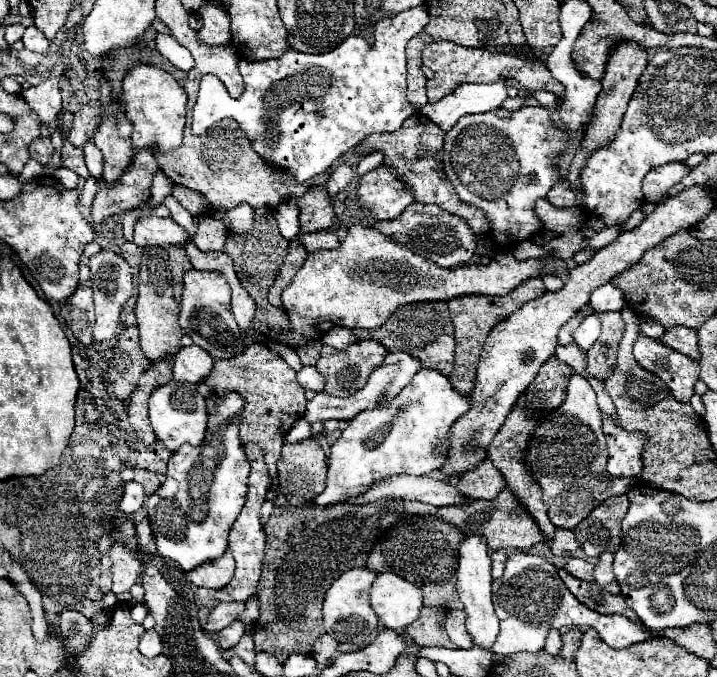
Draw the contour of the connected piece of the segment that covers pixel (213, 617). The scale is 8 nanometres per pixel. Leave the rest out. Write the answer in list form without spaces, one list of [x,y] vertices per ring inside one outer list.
[[[229,602],[229,604],[217,604],[211,614],[207,616],[207,624],[203,626],[205,632],[219,632],[225,626],[229,626],[233,620],[237,620],[237,616],[243,612],[245,604],[239,602]]]

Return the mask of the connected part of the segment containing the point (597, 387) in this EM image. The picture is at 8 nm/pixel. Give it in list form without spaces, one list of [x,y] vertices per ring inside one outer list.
[[[587,376],[587,380],[589,380],[589,384],[593,386],[593,390],[595,390],[595,394],[597,394],[597,404],[599,404],[599,408],[601,408],[601,412],[609,414],[611,418],[617,418],[617,414],[615,414],[615,406],[613,406],[613,402],[611,402],[611,398],[609,398],[605,386],[599,384],[599,380],[591,380],[589,376]]]

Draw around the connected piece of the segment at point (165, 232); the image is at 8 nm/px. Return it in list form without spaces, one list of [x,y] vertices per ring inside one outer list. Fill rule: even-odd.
[[[141,216],[135,222],[135,244],[137,246],[183,246],[191,236],[175,224],[171,218],[157,216]]]

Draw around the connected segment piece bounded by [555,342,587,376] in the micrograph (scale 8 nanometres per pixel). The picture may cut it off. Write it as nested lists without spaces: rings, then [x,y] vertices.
[[[571,342],[571,344],[567,344],[567,346],[557,346],[555,348],[555,356],[559,358],[559,360],[563,360],[565,364],[569,364],[579,376],[583,376],[583,372],[585,372],[585,366],[587,366],[587,352],[585,350],[581,350],[575,342]]]

